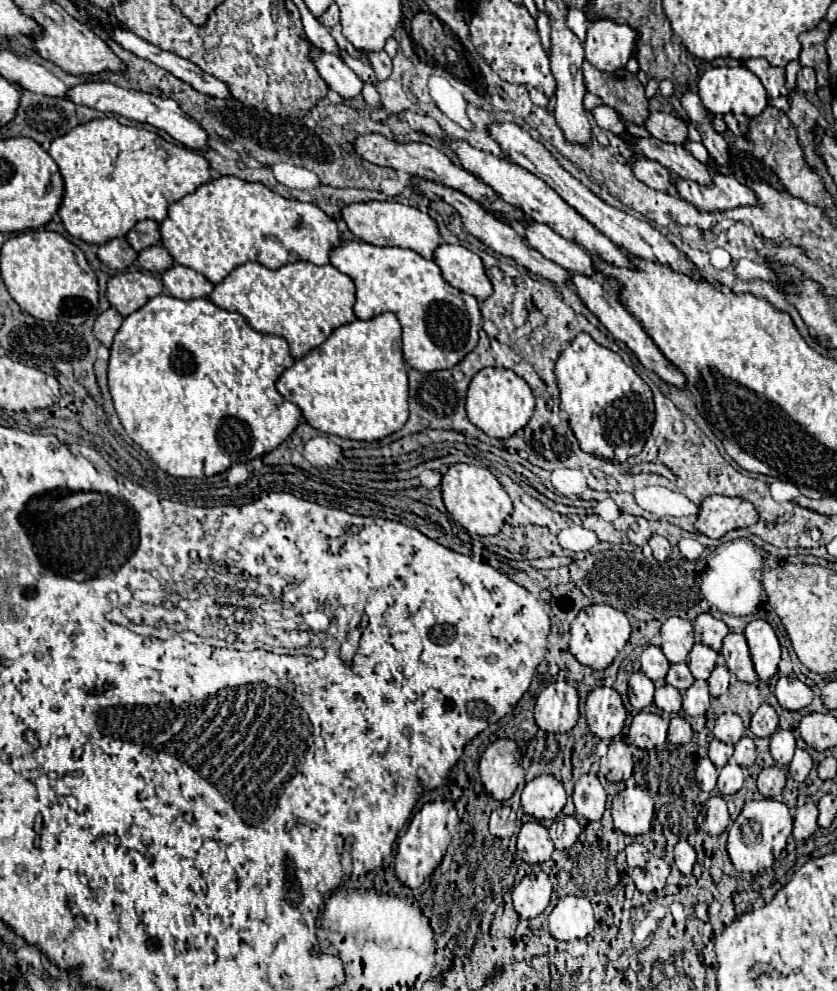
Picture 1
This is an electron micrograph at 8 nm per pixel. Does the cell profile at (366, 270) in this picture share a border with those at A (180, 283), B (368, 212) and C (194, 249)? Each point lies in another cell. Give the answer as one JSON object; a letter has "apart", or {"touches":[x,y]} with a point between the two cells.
{"A":"apart","B":{"touches":[393,246]},"C":{"touches":[332,247]}}

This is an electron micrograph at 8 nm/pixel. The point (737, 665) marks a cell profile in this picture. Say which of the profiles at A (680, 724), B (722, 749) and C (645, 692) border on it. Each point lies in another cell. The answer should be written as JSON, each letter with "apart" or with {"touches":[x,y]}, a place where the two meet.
{"A":"apart","B":"apart","C":"apart"}

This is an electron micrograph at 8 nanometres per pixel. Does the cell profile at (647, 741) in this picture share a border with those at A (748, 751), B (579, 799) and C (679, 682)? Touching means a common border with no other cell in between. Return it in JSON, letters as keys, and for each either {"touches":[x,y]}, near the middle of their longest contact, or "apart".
{"A":"apart","B":"apart","C":"apart"}

